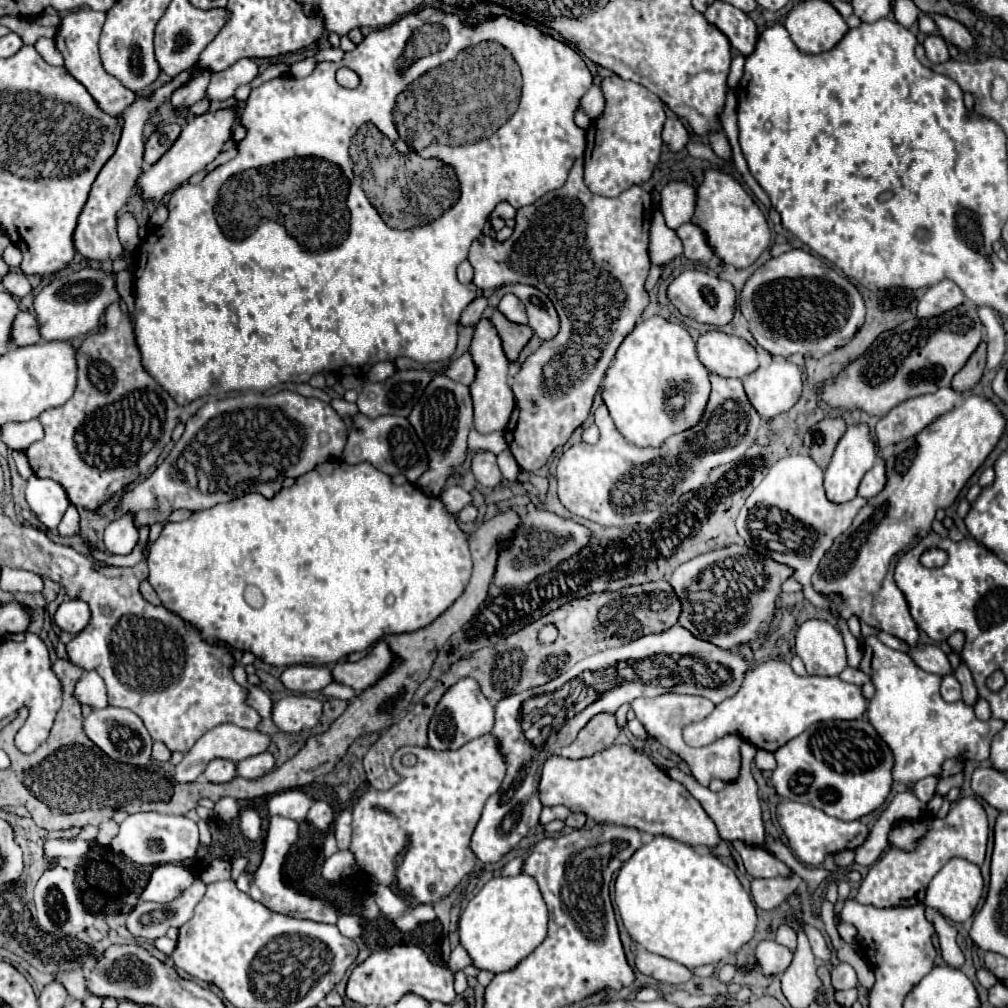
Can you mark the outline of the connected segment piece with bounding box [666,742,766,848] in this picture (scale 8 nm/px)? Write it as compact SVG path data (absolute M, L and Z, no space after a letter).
M742 742L740 744L740 756L742 756L742 764L740 768L744 768L740 772L740 776L730 782L724 790L720 792L712 792L710 788L704 788L700 786L692 776L686 776L684 772L676 770L676 768L670 768L666 770L672 778L680 780L688 792L702 804L702 808L706 810L706 814L714 820L718 832L720 832L720 838L726 840L726 842L734 842L734 840L740 840L742 844L746 846L760 846L760 848L766 848L766 828L764 828L764 822L762 822L762 808L760 808L760 800L758 800L758 794L756 794L756 782L750 774L750 766L752 766L752 760L756 756L756 748L748 742Z

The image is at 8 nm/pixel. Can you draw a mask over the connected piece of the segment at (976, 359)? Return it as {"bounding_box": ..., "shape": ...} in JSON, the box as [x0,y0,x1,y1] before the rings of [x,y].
{"bounding_box":[952,340,986,392],"shape":[[[982,340],[980,346],[974,350],[974,354],[964,364],[964,368],[958,370],[958,374],[954,376],[952,388],[958,392],[972,390],[980,382],[980,378],[984,374],[984,366],[986,366],[986,342]]]}

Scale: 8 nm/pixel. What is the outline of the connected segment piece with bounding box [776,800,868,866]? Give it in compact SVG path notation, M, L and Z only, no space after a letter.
M782 800L776 808L776 816L788 838L788 846L798 856L798 860L808 866L820 866L826 856L838 854L842 850L856 850L868 838L868 828L860 820L844 822L824 814L814 806L800 804L794 800Z

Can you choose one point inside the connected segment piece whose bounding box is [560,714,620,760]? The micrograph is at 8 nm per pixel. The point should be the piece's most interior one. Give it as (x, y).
(600, 733)

